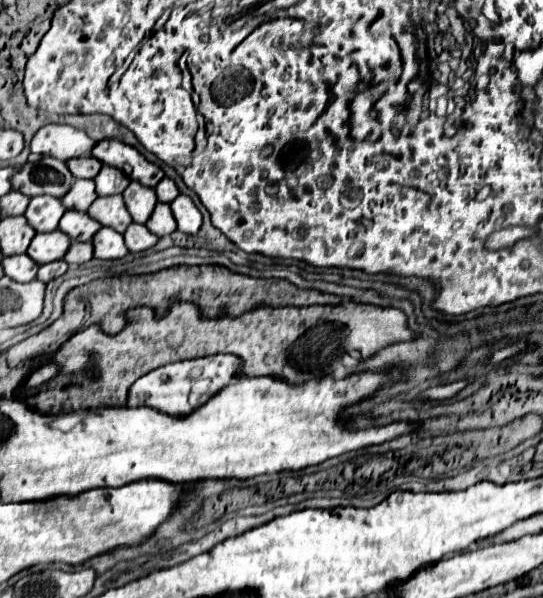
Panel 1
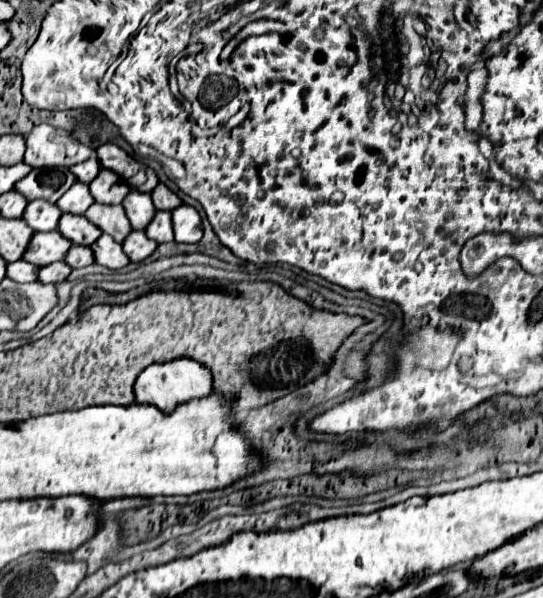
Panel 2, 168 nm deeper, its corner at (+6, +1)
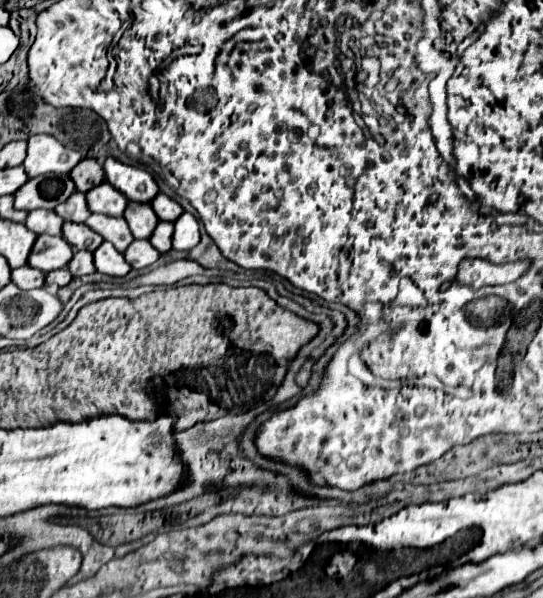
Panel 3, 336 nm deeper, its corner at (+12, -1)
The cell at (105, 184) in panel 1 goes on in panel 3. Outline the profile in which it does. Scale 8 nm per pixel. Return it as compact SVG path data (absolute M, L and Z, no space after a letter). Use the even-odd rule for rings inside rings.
M108 183L90 189L86 193L86 203L90 213L102 213L108 217L122 217L128 207L128 199L120 191L112 189L112 185Z

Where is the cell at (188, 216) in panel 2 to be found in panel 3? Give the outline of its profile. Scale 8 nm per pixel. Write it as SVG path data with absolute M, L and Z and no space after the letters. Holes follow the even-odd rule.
M182 213L176 221L174 221L174 249L176 251L190 251L192 247L196 247L200 243L200 227L198 221L192 213Z

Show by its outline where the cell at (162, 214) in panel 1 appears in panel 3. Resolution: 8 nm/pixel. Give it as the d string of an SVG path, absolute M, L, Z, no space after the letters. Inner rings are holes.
M160 221L160 225L156 225L156 233L152 233L150 237L150 243L160 253L168 253L172 249L172 233L174 233L174 225L168 221Z

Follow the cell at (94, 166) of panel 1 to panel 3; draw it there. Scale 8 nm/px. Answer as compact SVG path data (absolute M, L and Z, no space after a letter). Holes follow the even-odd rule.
M88 157L88 159L82 159L80 165L76 165L76 169L72 169L70 177L78 191L88 193L92 187L104 183L104 169L96 159Z

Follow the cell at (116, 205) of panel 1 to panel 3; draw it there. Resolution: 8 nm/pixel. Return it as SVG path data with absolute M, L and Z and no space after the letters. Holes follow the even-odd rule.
M90 215L86 225L94 229L98 235L102 235L104 241L112 243L120 253L128 249L128 245L134 241L128 223L122 217L104 217L104 215Z

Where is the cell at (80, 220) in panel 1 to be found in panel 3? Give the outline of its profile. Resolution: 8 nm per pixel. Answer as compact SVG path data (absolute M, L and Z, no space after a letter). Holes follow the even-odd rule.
M64 223L62 235L74 249L86 249L90 253L96 247L100 247L100 243L104 241L96 231L92 231L88 225L80 225L80 223Z

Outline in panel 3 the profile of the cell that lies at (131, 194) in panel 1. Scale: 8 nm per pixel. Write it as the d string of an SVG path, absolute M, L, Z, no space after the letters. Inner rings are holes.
M128 203L128 209L124 213L126 223L130 225L130 231L134 239L150 239L158 225L158 217L150 205L140 205L140 203Z

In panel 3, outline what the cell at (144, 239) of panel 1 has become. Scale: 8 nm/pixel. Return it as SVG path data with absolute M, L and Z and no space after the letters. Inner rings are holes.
M134 239L132 245L126 249L124 257L126 257L126 261L132 265L132 269L146 269L146 267L150 267L152 263L158 261L160 251L154 249L154 247L150 245L150 241Z

